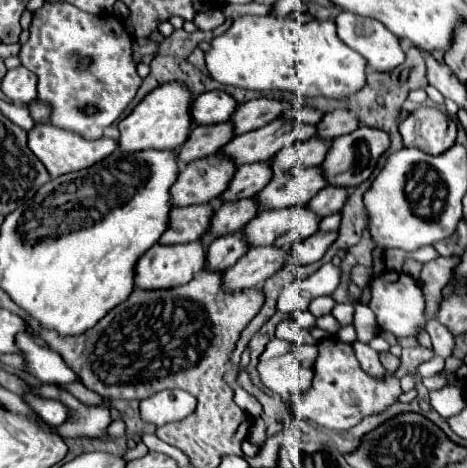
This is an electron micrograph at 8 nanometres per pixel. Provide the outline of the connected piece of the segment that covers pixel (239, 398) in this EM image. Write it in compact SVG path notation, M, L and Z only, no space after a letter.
M235 386L233 392L235 392L233 400L235 400L235 404L237 404L243 412L247 412L251 418L259 418L259 416L261 416L261 404L257 402L255 396L251 396L249 392L245 392L245 390L239 388L239 386Z

